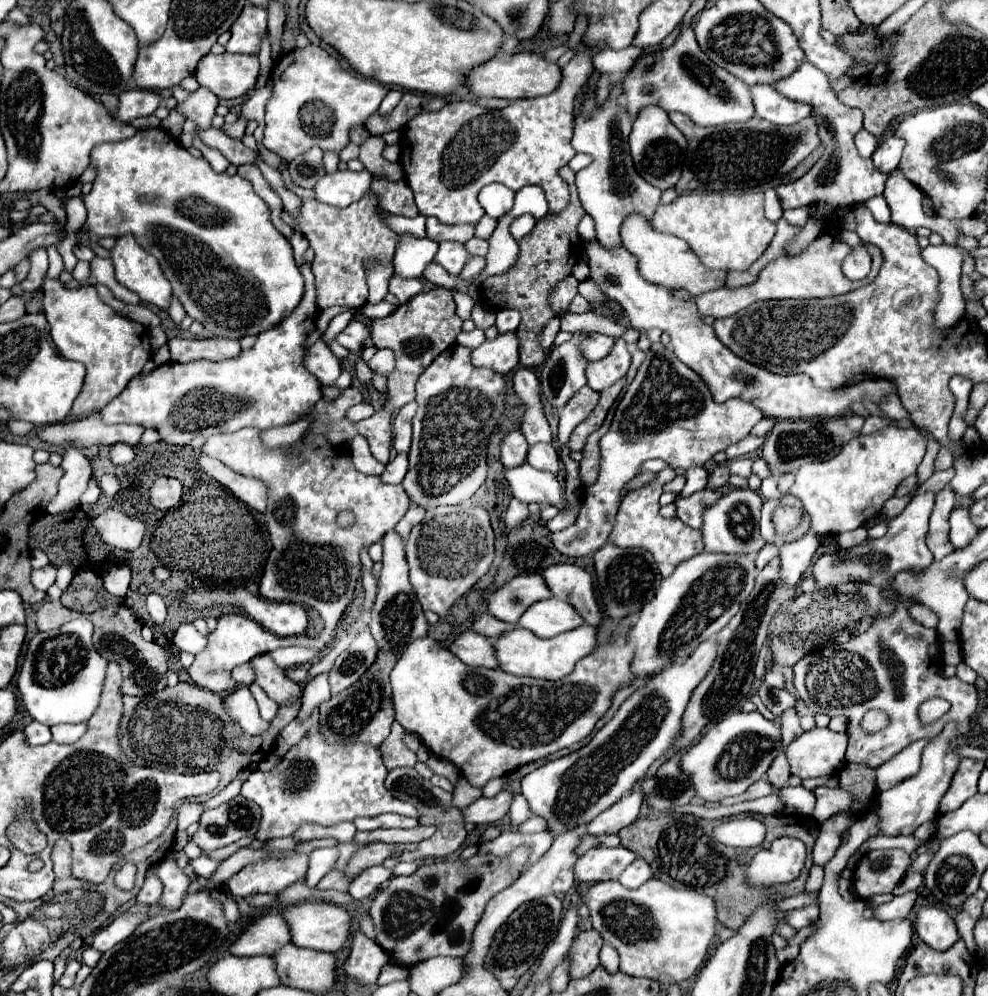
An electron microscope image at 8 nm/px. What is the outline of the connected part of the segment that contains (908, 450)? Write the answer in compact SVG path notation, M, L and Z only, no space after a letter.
M883 428L869 436L857 436L841 452L825 462L809 462L797 470L789 494L799 498L811 520L815 534L841 534L863 526L869 518L881 514L883 504L895 496L901 480L917 472L927 450L927 440L919 428Z

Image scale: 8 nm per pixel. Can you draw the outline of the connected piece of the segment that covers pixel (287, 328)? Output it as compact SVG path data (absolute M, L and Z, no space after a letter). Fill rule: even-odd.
M309 262L301 264L299 270L305 278L305 294L299 306L275 328L261 332L251 350L223 362L167 362L147 374L137 374L129 380L121 396L101 410L103 422L127 422L143 428L155 428L163 442L183 446L195 436L209 438L213 434L237 432L245 426L267 430L271 426L303 418L313 404L321 400L319 380L303 366L307 338L315 330L319 306Z

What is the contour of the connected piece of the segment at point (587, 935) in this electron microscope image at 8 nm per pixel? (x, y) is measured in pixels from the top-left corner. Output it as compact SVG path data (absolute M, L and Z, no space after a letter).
M583 930L573 938L569 954L569 976L581 978L591 974L599 966L599 948L603 938L595 930Z

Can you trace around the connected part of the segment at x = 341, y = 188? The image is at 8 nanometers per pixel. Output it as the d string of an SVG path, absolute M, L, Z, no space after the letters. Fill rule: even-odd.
M367 170L361 172L335 172L335 174L325 174L317 184L315 184L315 198L323 204L345 208L357 200L361 200L371 186L371 174Z

